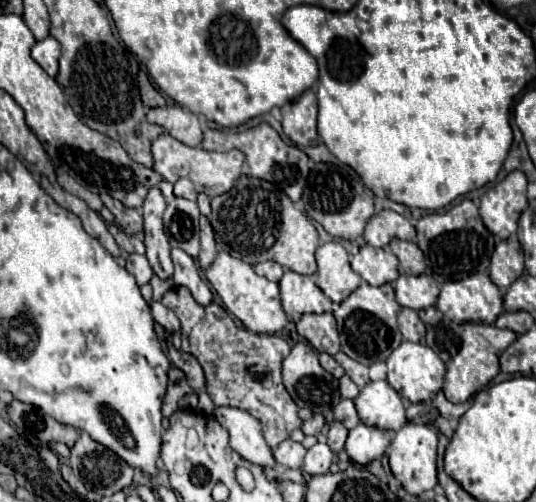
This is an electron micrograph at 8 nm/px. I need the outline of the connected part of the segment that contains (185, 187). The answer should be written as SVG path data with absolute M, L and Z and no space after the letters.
M180 178L176 184L174 184L174 196L180 196L180 198L188 198L188 200L196 200L196 190L192 186L192 182L188 178Z

